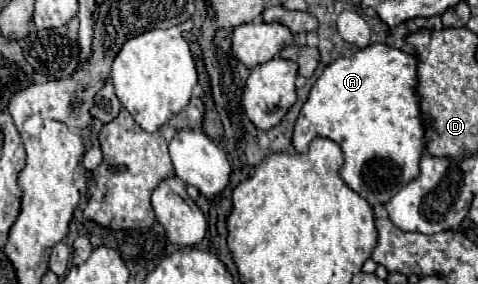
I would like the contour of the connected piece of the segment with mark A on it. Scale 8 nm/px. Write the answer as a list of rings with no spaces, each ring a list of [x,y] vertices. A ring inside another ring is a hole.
[[[381,43],[369,45],[369,47],[353,53],[351,57],[339,57],[339,59],[335,59],[333,63],[329,63],[325,67],[325,71],[321,73],[321,77],[311,87],[311,93],[309,93],[309,97],[307,97],[307,101],[305,101],[301,113],[299,113],[297,121],[295,121],[295,127],[293,127],[293,147],[295,147],[295,151],[297,153],[307,153],[307,147],[313,141],[313,137],[327,137],[327,139],[335,141],[341,147],[343,157],[345,157],[343,167],[339,169],[339,175],[347,183],[347,187],[353,189],[355,193],[359,193],[373,207],[379,205],[379,203],[387,203],[403,185],[407,185],[409,181],[413,181],[419,175],[419,157],[421,157],[421,153],[425,149],[425,143],[423,143],[423,135],[425,133],[423,133],[423,127],[421,127],[421,121],[419,121],[419,107],[417,107],[419,99],[415,95],[415,83],[417,83],[417,59],[413,55],[409,55],[409,53],[403,53],[399,49],[393,49],[393,47],[387,47],[387,45],[381,45]]]

